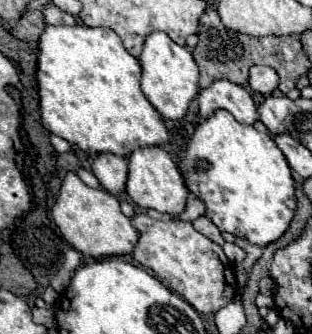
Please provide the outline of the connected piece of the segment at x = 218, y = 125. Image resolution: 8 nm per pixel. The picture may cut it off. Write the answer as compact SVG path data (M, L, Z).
M216 110L196 126L190 140L180 148L178 170L184 178L186 188L204 202L204 216L210 218L220 232L230 232L236 238L246 238L254 246L266 246L278 240L294 216L294 180L284 154L268 132L260 132L254 126L236 122L236 118L228 110Z

